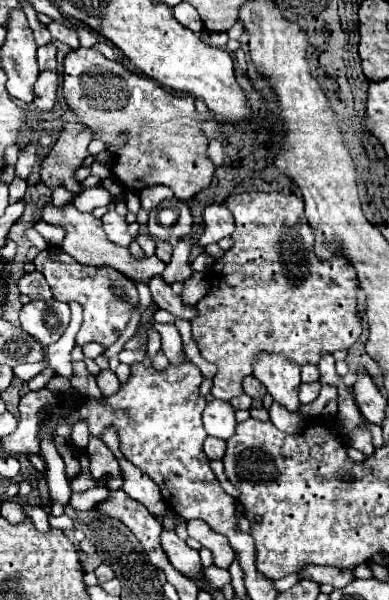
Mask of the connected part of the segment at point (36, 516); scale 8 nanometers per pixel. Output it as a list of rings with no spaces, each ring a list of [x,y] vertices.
[[[25,507],[25,509],[27,509],[29,519],[33,521],[33,525],[35,525],[41,533],[47,533],[47,531],[53,529],[53,527],[49,525],[49,513],[47,513],[43,507]]]

